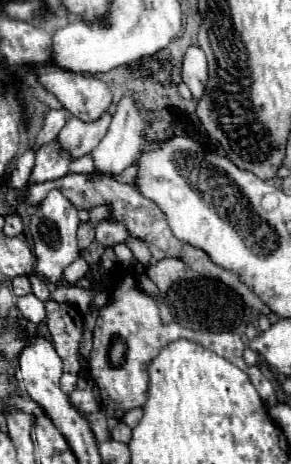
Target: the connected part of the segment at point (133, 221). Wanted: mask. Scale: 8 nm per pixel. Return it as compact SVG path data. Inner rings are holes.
M64 175L64 177L60 177L60 179L46 181L46 183L40 183L40 185L28 185L28 187L20 193L20 197L22 197L24 203L38 207L38 205L44 201L44 197L48 195L48 191L52 191L52 189L60 189L60 191L64 193L64 197L66 197L72 205L76 205L76 207L78 207L78 205L86 205L86 209L92 209L94 205L110 203L112 209L114 209L114 221L126 225L126 229L128 229L128 233L130 233L132 237L138 237L138 239L142 239L142 241L148 241L148 243L160 247L160 249L162 249L166 255L170 255L170 257L182 259L188 267L192 267L194 271L198 271L198 273L204 275L204 277L212 277L212 279L218 279L218 281L226 283L234 293L238 293L238 295L242 297L244 305L246 305L256 317L270 315L270 309L260 301L260 297L254 295L244 283L240 283L234 273L230 273L230 271L222 269L220 265L212 263L212 259L210 259L202 249L196 249L196 247L192 247L190 243L176 239L176 237L172 235L170 227L168 227L168 221L166 221L166 215L162 213L162 209L160 209L152 199L142 197L134 185L120 183L120 181L116 181L114 177L102 177L102 181L94 181L94 185L86 185L86 175ZM82 193L86 193L86 201L82 201Z

